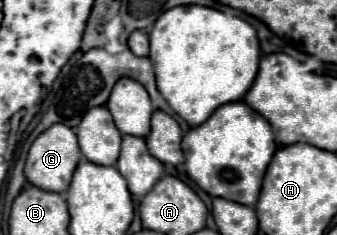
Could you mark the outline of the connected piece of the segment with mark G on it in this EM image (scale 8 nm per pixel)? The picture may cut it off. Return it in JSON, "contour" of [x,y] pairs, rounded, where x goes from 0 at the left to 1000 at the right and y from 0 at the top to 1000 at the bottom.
{"contour":[[[163,523],[157,540],[128,557],[98,600],[86,660],[80,660],[80,694],[74,694],[74,753],[92,787],[104,787],[128,813],[187,821],[187,813],[199,813],[199,796],[211,779],[211,745],[217,745],[234,677],[240,677],[240,643],[228,617],[228,574],[199,532]]]}

